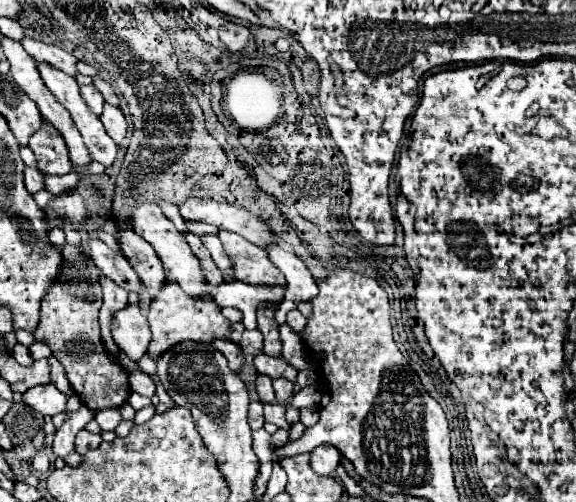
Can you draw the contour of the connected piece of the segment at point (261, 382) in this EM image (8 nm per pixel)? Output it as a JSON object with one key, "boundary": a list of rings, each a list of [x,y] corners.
{"boundary":[[[256,375],[256,381],[254,381],[254,385],[256,385],[256,393],[258,393],[258,399],[262,401],[262,403],[274,403],[276,399],[274,399],[274,389],[272,389],[272,379],[268,377],[268,375]]]}

